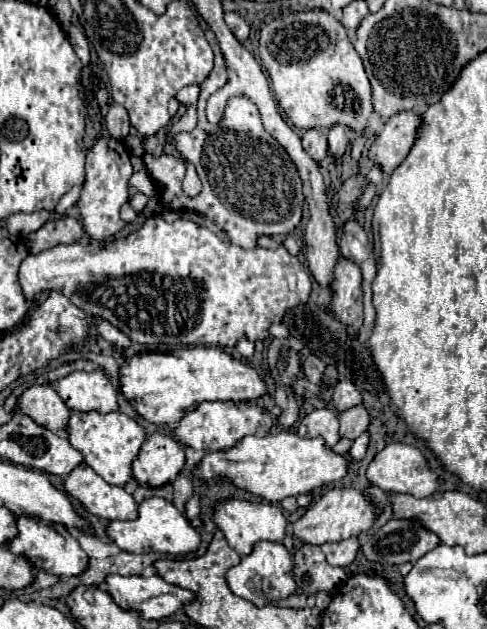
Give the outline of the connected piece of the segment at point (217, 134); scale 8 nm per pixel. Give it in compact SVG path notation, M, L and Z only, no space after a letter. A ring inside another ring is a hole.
M205 30L205 38L215 52L215 68L209 78L201 84L201 94L197 102L197 116L199 122L191 132L181 132L175 138L175 148L179 154L195 164L197 174L203 182L203 190L197 198L187 198L181 190L185 166L181 158L175 156L159 156L157 164L145 164L151 178L161 186L161 200L171 210L193 210L205 214L207 218L215 220L229 236L229 240L241 248L255 248L255 240L261 234L289 234L301 222L303 210L303 190L301 178L289 158L285 148L265 132L257 106L245 96L229 98L225 106L225 116L219 126L213 126L205 118L205 102L207 98L225 86L225 60L221 48L215 40L211 30ZM213 138L213 140L211 140Z

